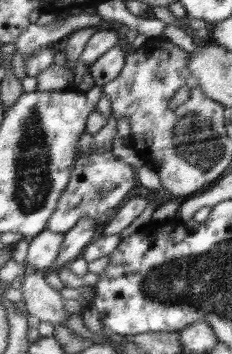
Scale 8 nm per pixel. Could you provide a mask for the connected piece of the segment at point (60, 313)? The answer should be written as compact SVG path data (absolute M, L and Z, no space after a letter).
M49 268L29 270L24 276L22 290L27 310L41 321L66 326L70 314L66 312L60 290L47 282L49 272Z

